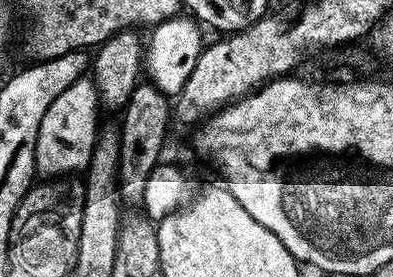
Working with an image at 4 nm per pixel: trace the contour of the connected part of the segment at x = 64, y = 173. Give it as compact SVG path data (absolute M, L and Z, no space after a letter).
M83 77L68 85L68 89L64 89L64 93L60 93L60 97L48 105L48 113L44 113L44 121L40 121L36 137L34 169L39 176L70 177L85 172L100 130L98 111L98 90L94 88L93 78L90 77Z

